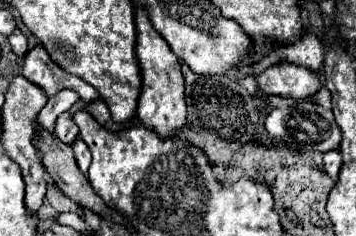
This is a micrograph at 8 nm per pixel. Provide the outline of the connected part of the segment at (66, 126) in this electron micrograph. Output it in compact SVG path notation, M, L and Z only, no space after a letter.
M68 111L64 115L60 115L56 121L56 137L66 145L72 145L74 139L78 137L78 127L72 121L72 115Z

